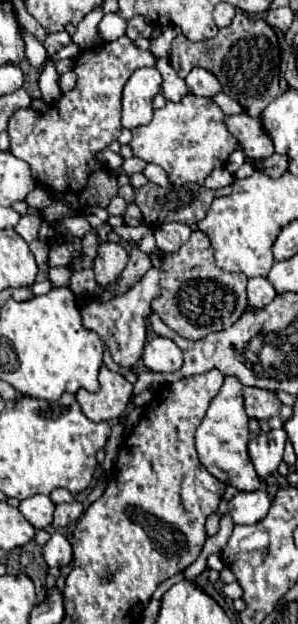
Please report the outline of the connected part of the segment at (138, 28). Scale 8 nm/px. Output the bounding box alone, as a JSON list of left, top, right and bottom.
[125,16,153,40]

